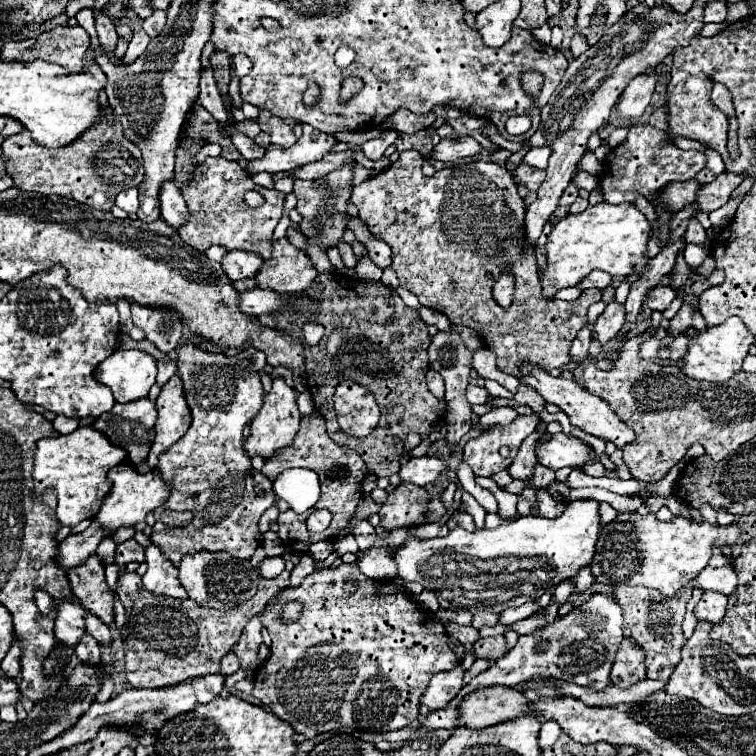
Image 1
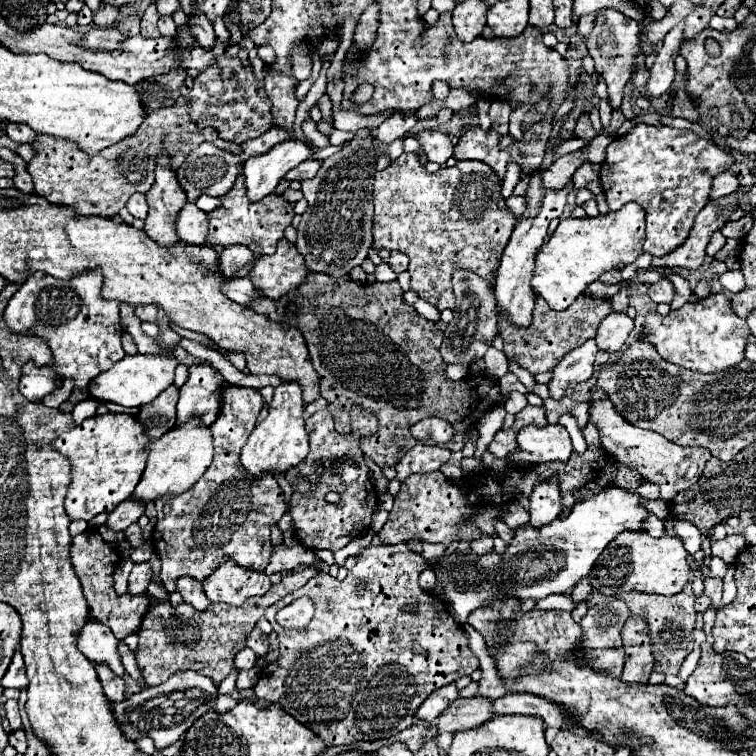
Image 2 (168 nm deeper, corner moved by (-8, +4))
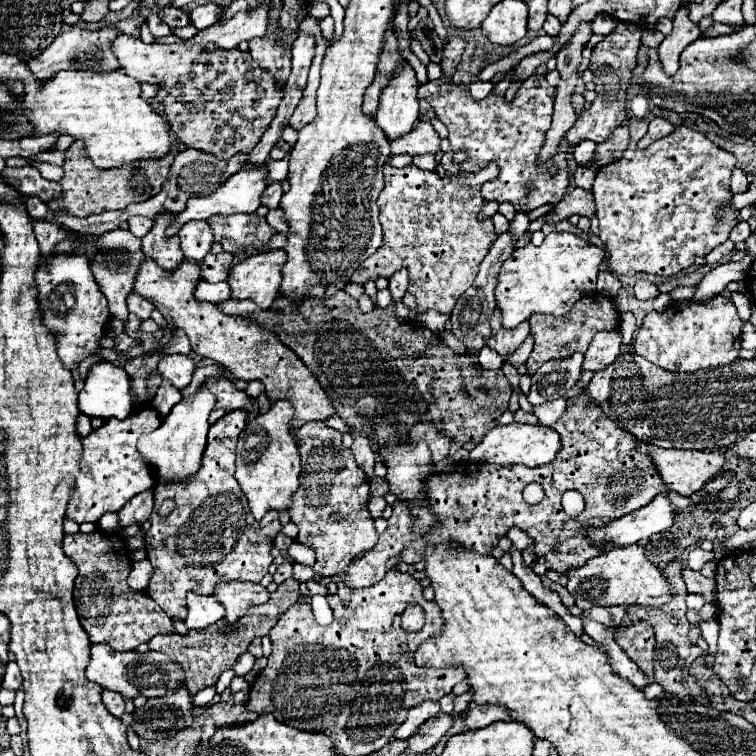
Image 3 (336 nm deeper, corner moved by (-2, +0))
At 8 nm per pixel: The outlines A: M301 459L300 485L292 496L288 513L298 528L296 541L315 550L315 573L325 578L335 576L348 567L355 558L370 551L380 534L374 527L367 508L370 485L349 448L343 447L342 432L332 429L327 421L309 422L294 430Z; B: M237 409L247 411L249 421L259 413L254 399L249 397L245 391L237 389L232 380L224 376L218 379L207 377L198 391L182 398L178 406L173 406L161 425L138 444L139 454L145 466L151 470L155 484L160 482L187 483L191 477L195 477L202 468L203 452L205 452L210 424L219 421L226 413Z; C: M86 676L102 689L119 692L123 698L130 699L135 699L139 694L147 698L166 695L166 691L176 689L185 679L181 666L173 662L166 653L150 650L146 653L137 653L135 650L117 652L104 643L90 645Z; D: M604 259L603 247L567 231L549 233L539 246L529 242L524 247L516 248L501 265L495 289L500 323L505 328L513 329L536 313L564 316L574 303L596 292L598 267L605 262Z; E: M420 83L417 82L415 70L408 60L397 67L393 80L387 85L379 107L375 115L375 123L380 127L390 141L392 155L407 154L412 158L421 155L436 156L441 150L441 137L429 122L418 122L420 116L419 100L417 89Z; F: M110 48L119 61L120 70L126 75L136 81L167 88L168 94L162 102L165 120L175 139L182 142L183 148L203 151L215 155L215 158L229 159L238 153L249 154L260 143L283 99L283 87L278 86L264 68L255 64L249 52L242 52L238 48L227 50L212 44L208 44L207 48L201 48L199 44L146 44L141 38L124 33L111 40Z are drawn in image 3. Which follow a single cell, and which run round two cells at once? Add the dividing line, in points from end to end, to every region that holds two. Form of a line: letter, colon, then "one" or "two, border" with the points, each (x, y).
A: one
B: two, border (202, 383), (215, 396), (213, 408), (209, 413), (209, 420), (211, 422)
C: one
D: one
E: two, border (417, 121), (405, 134), (390, 141)
F: one

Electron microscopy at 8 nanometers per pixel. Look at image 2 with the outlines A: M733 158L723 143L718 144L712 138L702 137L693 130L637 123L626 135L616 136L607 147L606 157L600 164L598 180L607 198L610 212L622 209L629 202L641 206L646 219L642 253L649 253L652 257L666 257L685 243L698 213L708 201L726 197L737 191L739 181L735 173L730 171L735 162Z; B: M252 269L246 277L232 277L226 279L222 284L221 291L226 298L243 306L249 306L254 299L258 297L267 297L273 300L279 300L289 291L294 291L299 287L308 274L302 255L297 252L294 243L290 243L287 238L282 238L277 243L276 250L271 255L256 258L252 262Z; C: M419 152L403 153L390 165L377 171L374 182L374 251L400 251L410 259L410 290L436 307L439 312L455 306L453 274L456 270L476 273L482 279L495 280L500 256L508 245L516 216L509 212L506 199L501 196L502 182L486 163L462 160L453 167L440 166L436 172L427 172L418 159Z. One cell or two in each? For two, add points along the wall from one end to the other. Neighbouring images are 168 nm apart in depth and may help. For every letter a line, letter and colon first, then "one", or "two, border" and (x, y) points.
A: two, border (729, 170), (722, 171), (711, 182), (711, 198)
B: two, border (246, 277), (252, 286), (262, 296)
C: one

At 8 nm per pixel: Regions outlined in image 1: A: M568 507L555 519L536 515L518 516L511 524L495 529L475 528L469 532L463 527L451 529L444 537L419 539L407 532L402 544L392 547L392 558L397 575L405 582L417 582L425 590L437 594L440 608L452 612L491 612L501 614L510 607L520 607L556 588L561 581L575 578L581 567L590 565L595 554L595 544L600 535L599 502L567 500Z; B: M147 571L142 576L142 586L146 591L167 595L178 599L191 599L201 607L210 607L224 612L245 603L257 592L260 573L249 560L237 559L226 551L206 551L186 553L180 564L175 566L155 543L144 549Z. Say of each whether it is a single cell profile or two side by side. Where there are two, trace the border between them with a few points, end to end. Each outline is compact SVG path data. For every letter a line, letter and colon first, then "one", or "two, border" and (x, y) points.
A: one
B: two, border (178, 566), (178, 581), (188, 597)

